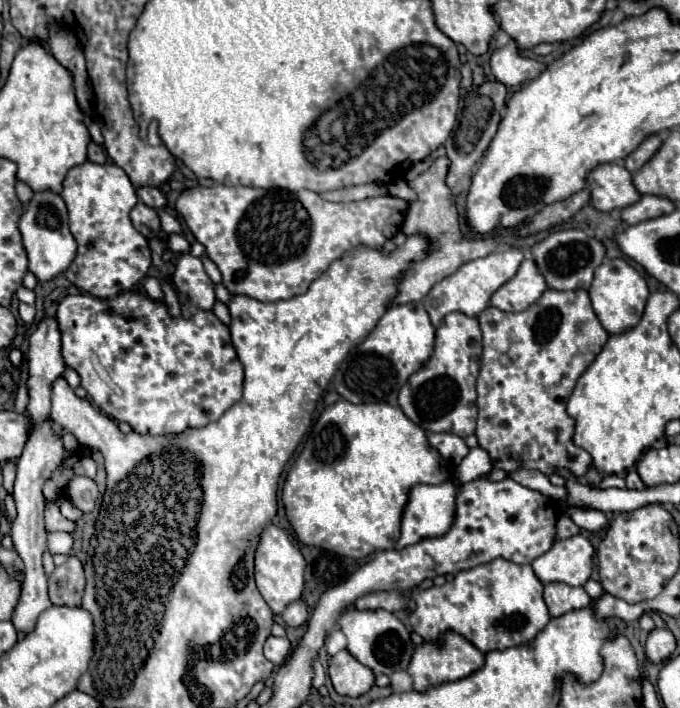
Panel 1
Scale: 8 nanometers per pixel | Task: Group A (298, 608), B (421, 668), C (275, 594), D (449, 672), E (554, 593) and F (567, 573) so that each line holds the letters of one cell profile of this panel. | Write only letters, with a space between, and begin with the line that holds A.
A
B D
C
E
F

